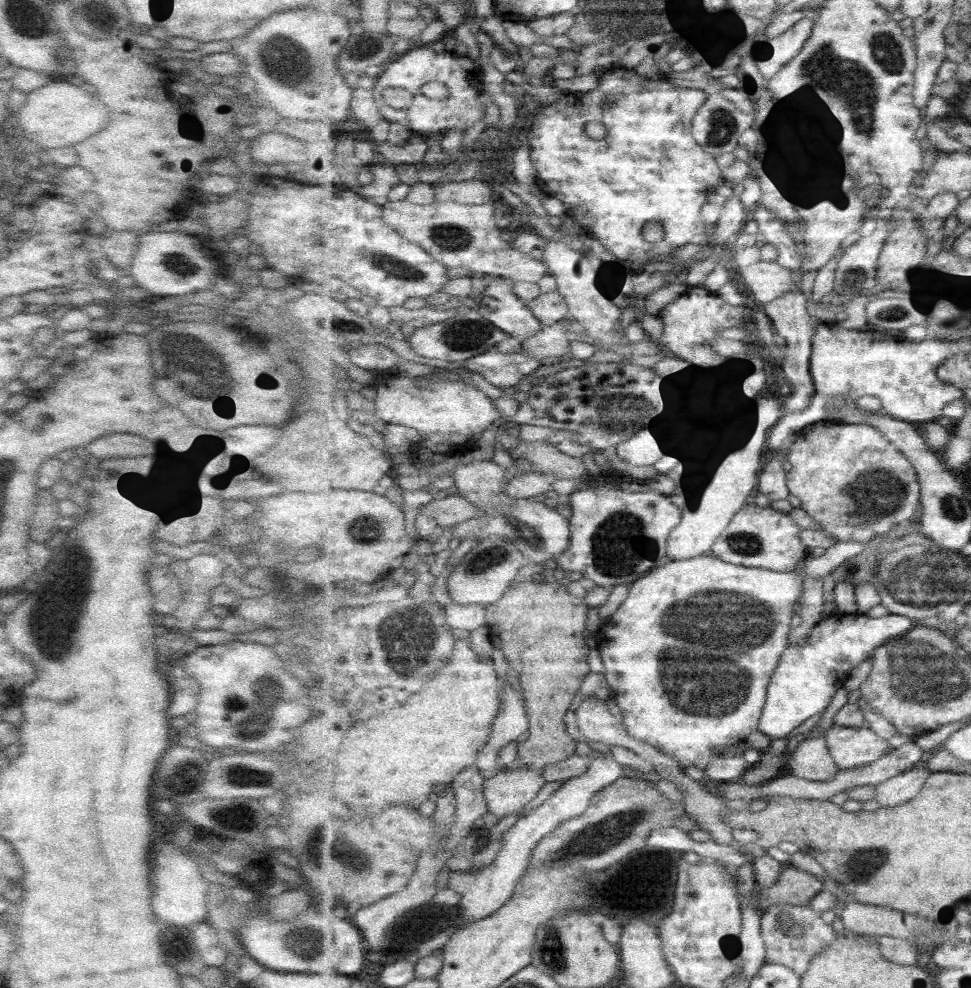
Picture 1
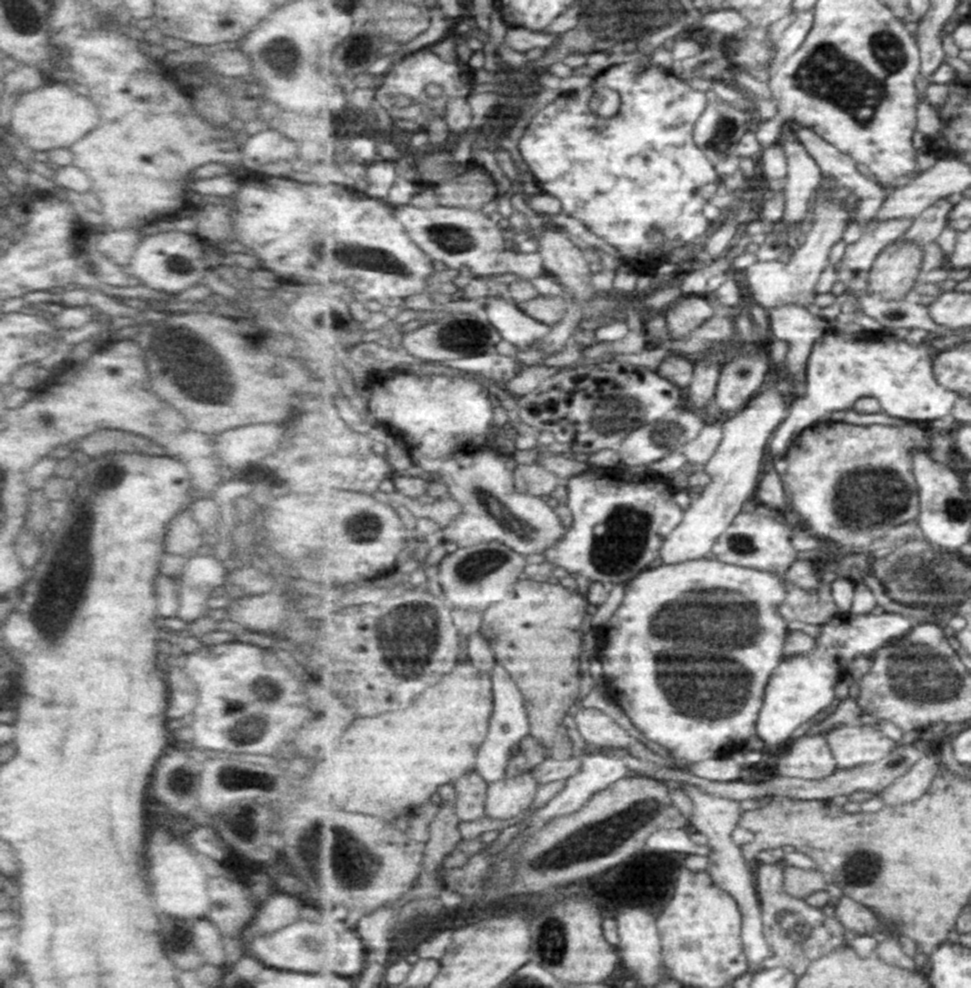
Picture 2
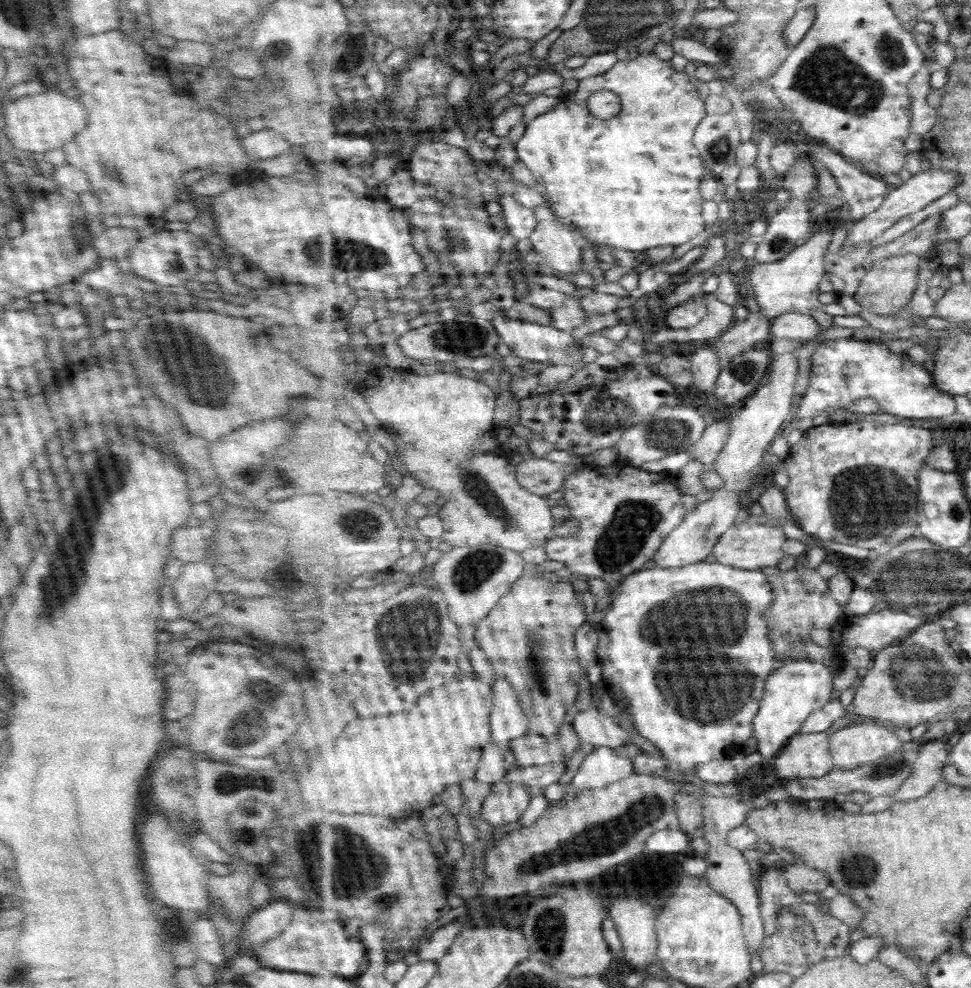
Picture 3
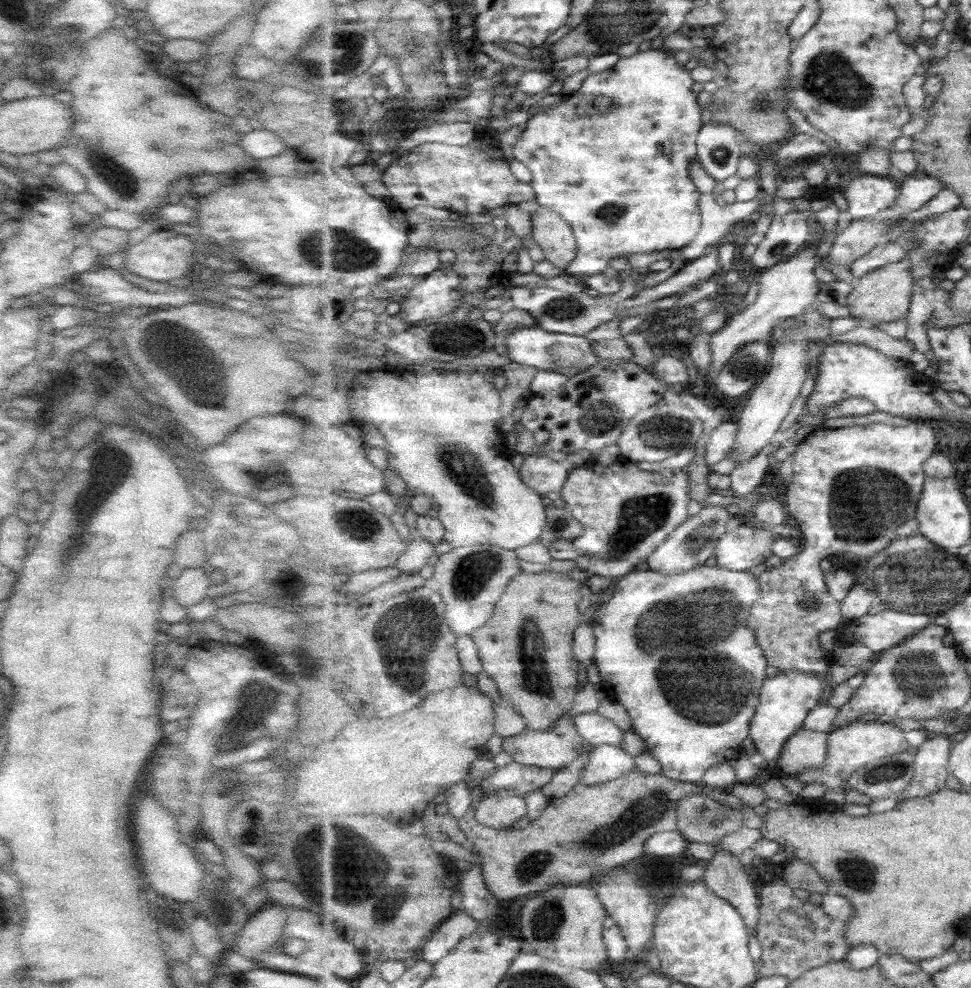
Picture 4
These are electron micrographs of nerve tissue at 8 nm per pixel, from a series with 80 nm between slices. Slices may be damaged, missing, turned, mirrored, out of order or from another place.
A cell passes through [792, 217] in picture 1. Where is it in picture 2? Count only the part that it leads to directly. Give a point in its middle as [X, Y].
[775, 163]

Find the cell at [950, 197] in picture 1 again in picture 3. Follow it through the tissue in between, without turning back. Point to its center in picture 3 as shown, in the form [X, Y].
[920, 240]

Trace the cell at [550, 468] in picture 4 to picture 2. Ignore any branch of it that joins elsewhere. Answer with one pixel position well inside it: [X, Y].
[534, 480]

